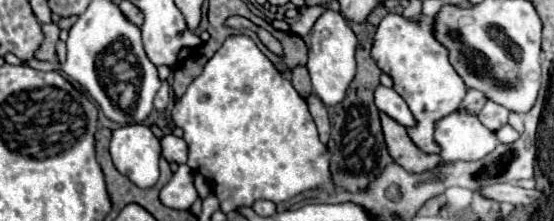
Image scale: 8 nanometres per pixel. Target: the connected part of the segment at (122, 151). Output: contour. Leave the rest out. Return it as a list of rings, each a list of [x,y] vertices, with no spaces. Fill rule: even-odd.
[[[144,123],[118,127],[112,133],[110,155],[114,167],[138,187],[152,187],[158,181],[160,141]]]

